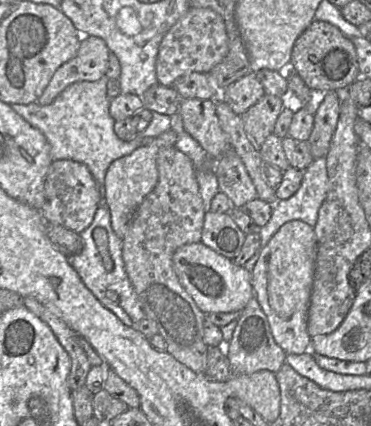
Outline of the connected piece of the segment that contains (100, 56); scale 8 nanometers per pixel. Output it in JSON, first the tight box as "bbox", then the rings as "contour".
{"bbox":[36,36,110,105],"contour":[[[82,36],[76,56],[57,69],[36,102],[48,105],[73,83],[99,80],[106,74],[109,55],[110,50],[103,39]]]}

